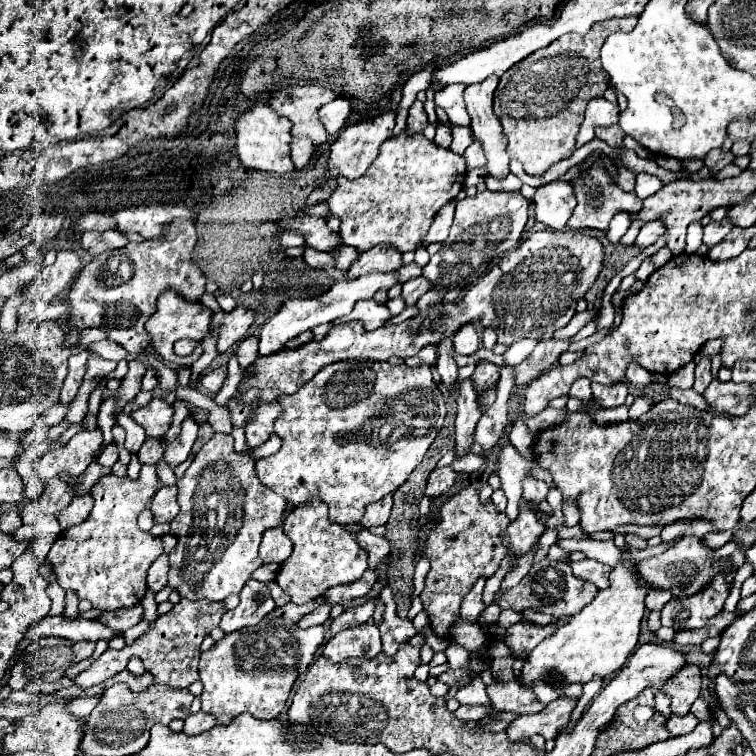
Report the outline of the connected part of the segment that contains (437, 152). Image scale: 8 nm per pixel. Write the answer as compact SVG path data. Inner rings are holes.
M404 128L398 136L382 144L378 158L362 178L336 178L336 188L328 198L328 206L330 214L342 220L342 242L354 246L356 252L370 250L378 244L388 244L398 252L412 252L422 246L422 238L430 228L430 218L464 188L464 178L464 156L434 144L424 132L408 134Z

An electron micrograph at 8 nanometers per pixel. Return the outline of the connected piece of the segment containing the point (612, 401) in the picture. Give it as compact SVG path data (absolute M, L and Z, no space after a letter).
M598 382L592 384L594 400L600 402L602 408L614 408L614 406L624 404L628 390L630 390L630 386L626 382L618 382L618 386L602 386Z

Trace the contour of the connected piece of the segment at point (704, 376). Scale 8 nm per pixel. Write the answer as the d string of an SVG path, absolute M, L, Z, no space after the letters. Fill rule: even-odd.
M702 356L700 362L696 364L696 380L694 380L694 390L698 394L704 392L704 388L710 384L712 372L710 372L710 356Z

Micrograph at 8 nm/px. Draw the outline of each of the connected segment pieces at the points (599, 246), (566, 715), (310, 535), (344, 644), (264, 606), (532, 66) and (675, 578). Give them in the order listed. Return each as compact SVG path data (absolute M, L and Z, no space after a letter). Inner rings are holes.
M586 230L534 232L516 250L506 252L506 256L500 258L498 264L478 280L478 284L468 288L462 302L438 306L438 314L446 312L442 324L444 336L454 334L454 330L466 322L480 320L484 326L492 326L498 332L500 344L508 346L522 338L538 340L570 322L578 298L584 298L584 294L594 286L602 266L604 244Z
M562 696L550 702L538 714L522 714L516 720L512 720L506 728L506 734L512 742L528 742L528 738L534 734L540 734L544 738L556 738L560 728L568 724L574 706L574 700Z
M310 498L292 510L292 524L284 524L284 534L292 540L292 554L280 564L276 582L294 604L306 604L324 594L330 586L358 580L368 564L368 554L356 542L356 534L344 526L330 522L328 506L320 498Z
M374 622L342 630L322 648L322 656L334 662L342 662L344 658L374 658L378 652L382 652L382 640Z
M250 579L240 592L240 604L222 616L220 628L224 632L234 632L234 630L242 630L246 626L254 626L272 608L276 608L276 604L270 598L266 584Z
M610 18L600 24L594 24L588 34L566 34L554 40L550 46L540 48L538 52L526 56L518 66L512 66L502 74L502 82L494 94L493 111L502 122L502 134L506 134L508 148L512 158L518 158L526 164L526 174L530 176L544 176L544 172L566 158L570 152L576 150L576 136L580 124L584 122L584 110L590 98L602 96L606 90L606 78L600 64L600 48L608 34L616 30L632 30L636 26L636 18Z
M684 536L674 548L662 552L662 554L658 554L658 556L640 560L640 562L638 562L638 570L640 570L642 578L644 578L648 584L654 584L654 586L658 586L658 588L678 590L676 596L682 596L682 592L694 594L696 590L700 590L702 586L706 586L716 572L720 572L720 570L726 566L726 560L722 560L718 566L712 566L712 564L710 564L710 554L712 554L712 550L706 548L706 546L700 542L700 538L696 538L696 536Z

